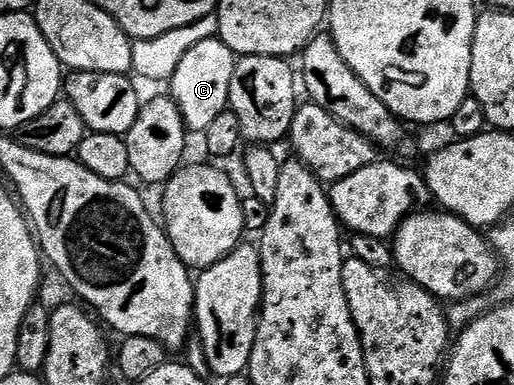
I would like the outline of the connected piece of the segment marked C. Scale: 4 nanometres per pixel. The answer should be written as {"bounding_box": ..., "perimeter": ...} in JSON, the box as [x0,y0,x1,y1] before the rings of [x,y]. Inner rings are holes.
{"bounding_box":[170,37,237,131],"perimeter":[[[218,37],[198,41],[194,49],[189,49],[186,57],[174,69],[170,80],[170,97],[178,105],[184,118],[184,125],[191,131],[205,131],[210,129],[221,113],[229,110],[230,80],[234,77],[237,56]]]}

